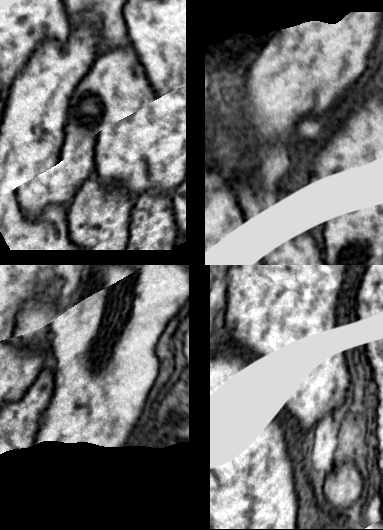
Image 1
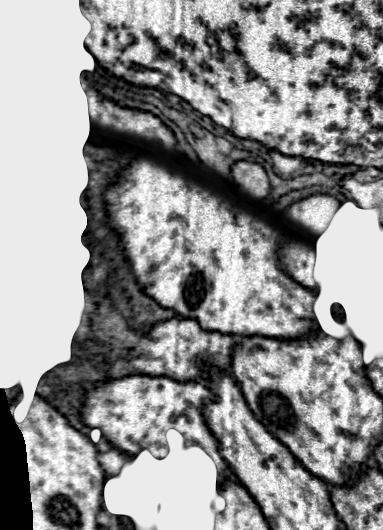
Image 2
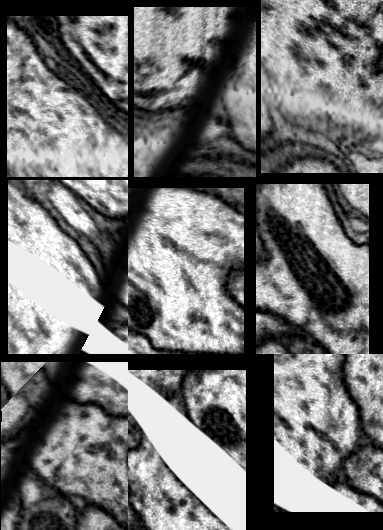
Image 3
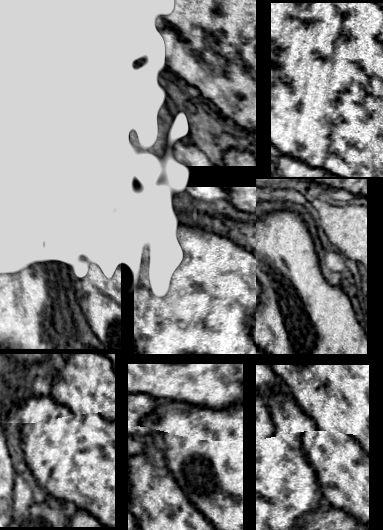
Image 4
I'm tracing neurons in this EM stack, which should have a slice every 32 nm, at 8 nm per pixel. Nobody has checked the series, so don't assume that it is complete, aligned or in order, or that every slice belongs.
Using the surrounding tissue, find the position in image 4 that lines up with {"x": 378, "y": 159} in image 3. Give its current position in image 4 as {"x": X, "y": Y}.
{"x": 342, "y": 205}

